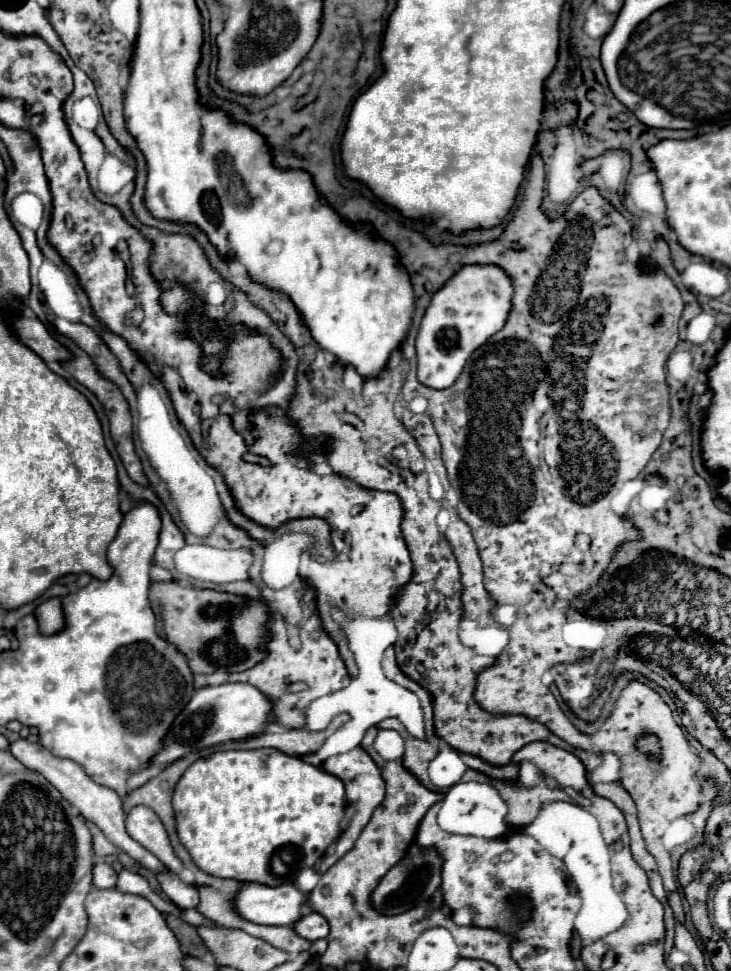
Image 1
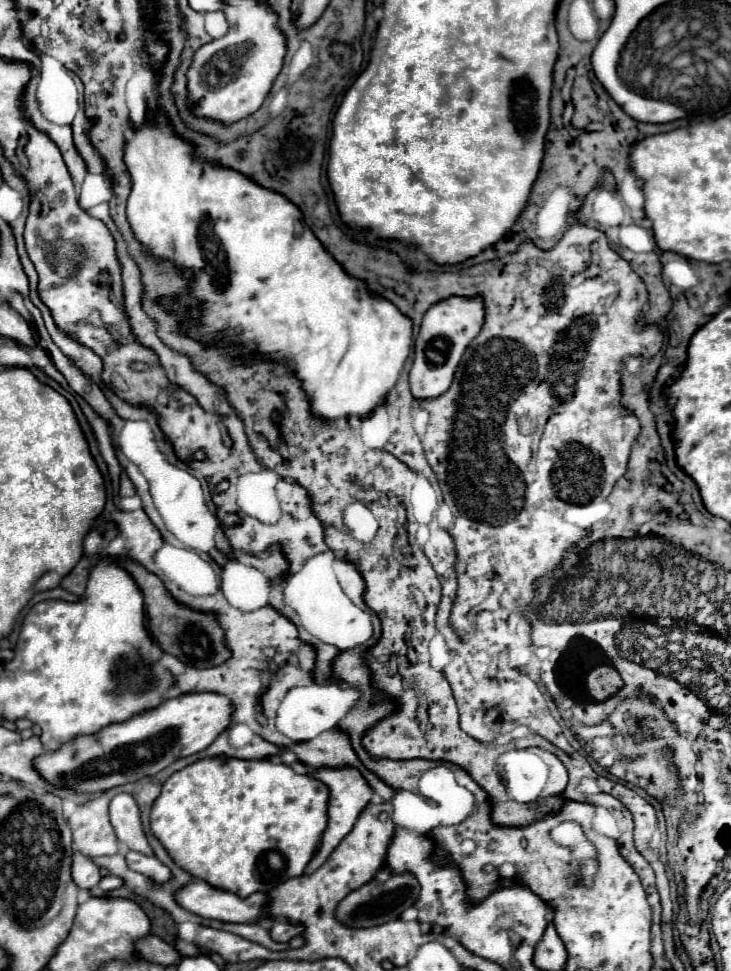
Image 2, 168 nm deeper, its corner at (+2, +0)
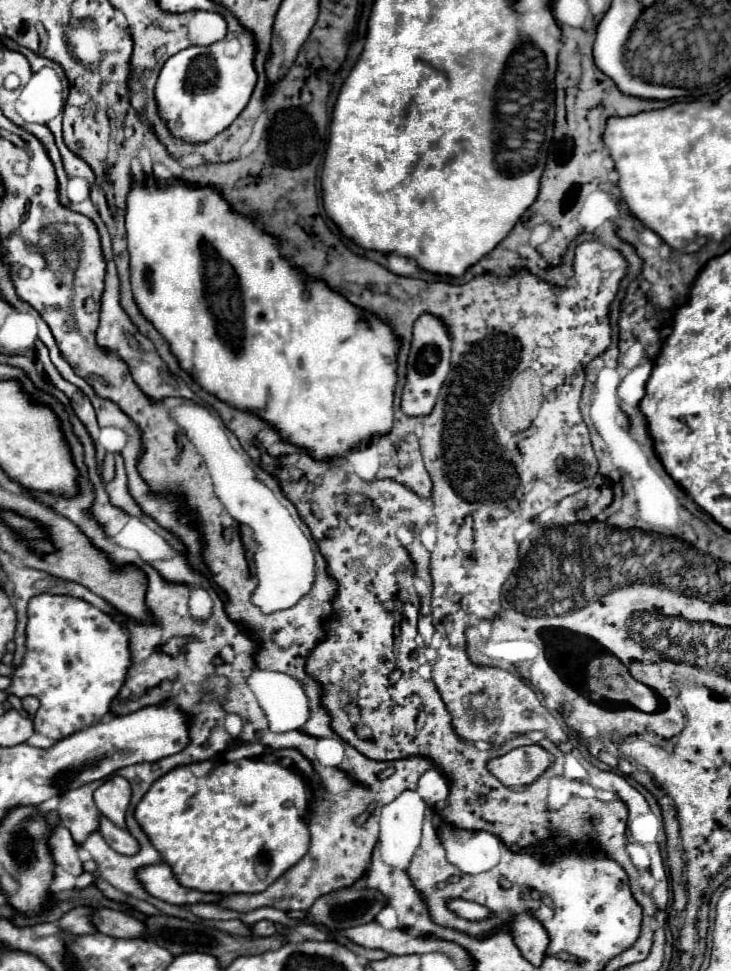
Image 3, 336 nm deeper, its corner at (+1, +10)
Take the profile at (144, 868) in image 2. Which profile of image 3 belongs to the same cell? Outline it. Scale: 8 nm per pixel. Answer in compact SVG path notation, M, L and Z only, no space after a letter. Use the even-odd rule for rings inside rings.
M102 817L102 829L100 835L106 839L106 843L116 849L122 855L136 855L140 851L138 841L124 829L118 829L112 821L108 821L106 817Z

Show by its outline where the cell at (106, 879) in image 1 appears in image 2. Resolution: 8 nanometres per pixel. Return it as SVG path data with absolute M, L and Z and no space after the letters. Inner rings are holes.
M79 851L73 853L73 867L71 867L71 875L73 875L73 881L79 889L93 889L99 881L101 881L101 875L99 875L99 867L95 867L95 863L81 855Z

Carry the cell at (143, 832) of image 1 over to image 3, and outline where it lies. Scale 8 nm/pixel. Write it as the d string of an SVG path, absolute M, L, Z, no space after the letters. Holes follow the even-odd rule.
M114 775L106 779L94 791L94 803L98 805L104 817L108 817L120 829L126 829L126 809L130 805L130 783L124 777Z

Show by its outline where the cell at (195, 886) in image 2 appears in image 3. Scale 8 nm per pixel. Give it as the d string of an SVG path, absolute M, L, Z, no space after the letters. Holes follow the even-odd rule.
M166 863L150 865L138 871L138 879L146 887L150 895L174 905L192 905L192 903L218 903L224 895L218 893L202 893L196 889L188 889L178 883L172 873L172 867Z

